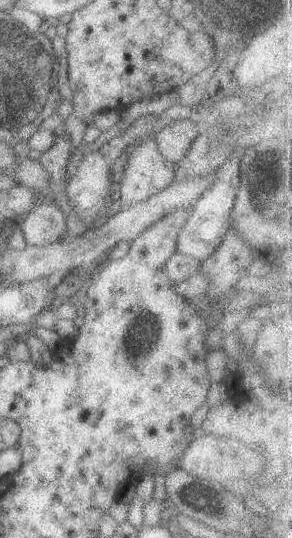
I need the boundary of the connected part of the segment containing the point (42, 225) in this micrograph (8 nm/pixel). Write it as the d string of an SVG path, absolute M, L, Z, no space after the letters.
M56 204L33 207L19 220L28 246L38 247L62 241L66 221L67 216Z

